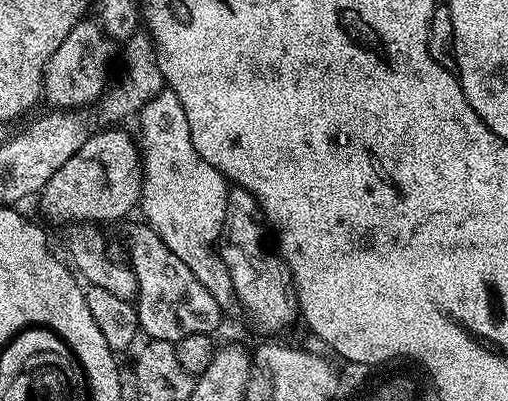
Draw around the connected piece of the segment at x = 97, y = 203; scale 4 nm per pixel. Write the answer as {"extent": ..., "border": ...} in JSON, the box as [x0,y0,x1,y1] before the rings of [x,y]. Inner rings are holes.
{"extent":[41,126,143,220],"border":[[[115,126],[106,130],[92,131],[91,137],[49,178],[41,193],[43,199],[43,212],[51,220],[119,220],[127,216],[131,211],[136,211],[143,194],[143,162],[141,159],[141,148],[136,137],[127,132],[118,132],[120,129]]]}

